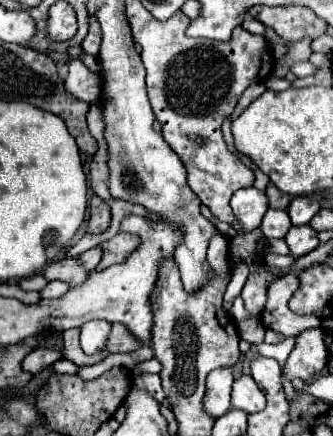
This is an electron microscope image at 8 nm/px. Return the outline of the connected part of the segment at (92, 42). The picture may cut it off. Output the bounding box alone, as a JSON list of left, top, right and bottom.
[82,20,100,56]

